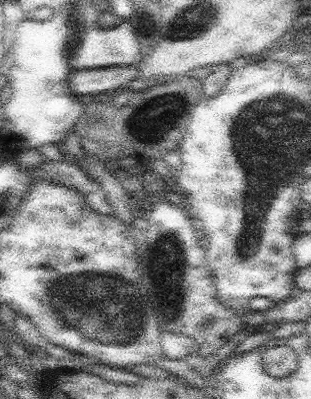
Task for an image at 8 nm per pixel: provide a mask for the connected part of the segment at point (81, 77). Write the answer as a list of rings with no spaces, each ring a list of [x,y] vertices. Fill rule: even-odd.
[[[138,65],[113,66],[74,71],[70,76],[71,91],[77,96],[97,96],[107,91],[125,87],[129,81],[140,77]]]

